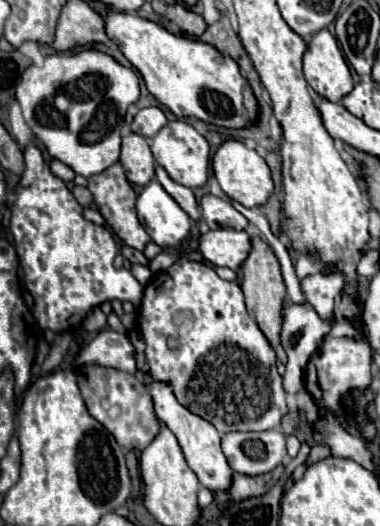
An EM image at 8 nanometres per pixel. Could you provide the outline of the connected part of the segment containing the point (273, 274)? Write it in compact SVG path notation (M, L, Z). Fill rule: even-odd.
M253 238L253 250L251 250L249 258L243 262L241 270L237 272L237 284L241 286L241 290L245 294L245 304L247 304L249 316L257 322L257 326L261 328L261 332L273 346L277 360L281 360L285 364L287 356L283 352L283 346L279 344L279 328L283 324L283 304L287 300L287 290L285 290L285 282L281 278L279 262L265 242Z

